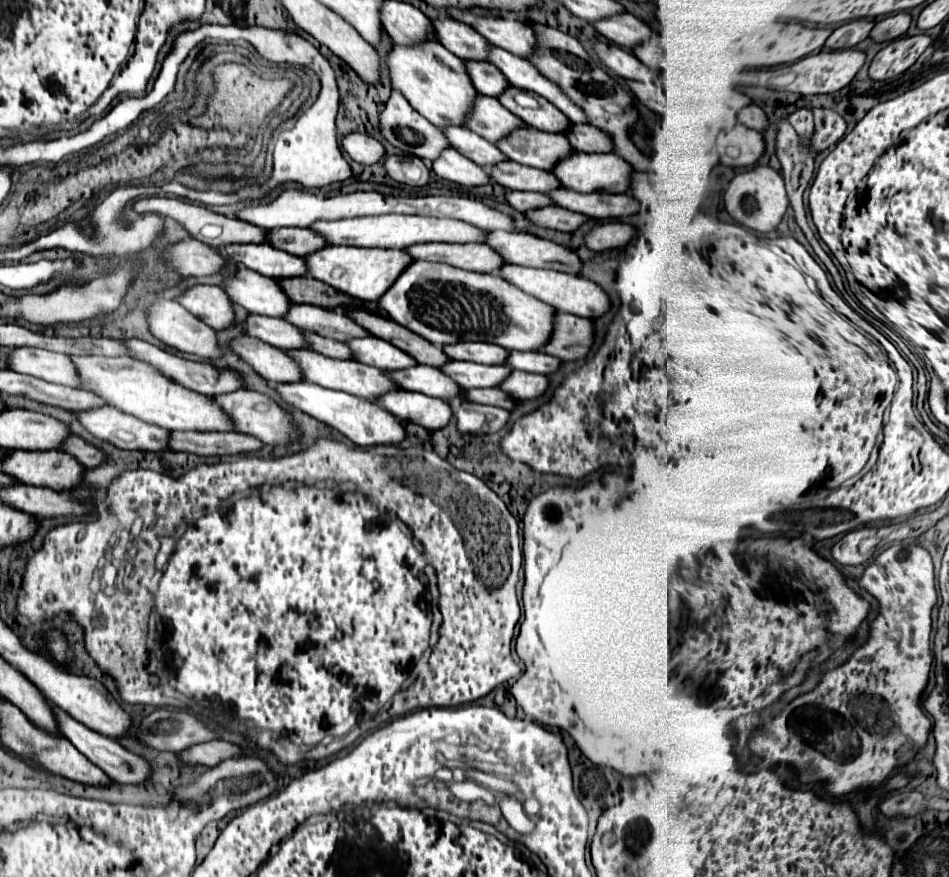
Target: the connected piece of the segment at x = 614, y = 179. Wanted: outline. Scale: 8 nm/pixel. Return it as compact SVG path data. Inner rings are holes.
M573 152L569 156L563 156L551 168L553 176L559 180L559 184L563 188L569 188L575 192L611 192L611 194L625 194L627 192L627 180L629 180L631 170L633 168L619 156L585 154L585 152Z

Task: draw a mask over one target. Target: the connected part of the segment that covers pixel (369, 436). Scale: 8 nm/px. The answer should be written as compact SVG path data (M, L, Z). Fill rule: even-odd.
M289 382L289 384L271 384L275 394L293 410L301 410L319 422L339 430L345 438L349 438L357 446L375 446L375 444L399 444L405 438L405 430L399 424L399 420L389 414L387 410L379 408L373 402L367 402L363 398L337 392L337 390L327 390L317 384L309 382Z

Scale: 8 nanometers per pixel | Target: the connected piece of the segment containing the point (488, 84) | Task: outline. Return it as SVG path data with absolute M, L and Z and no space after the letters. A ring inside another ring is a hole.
M463 60L463 64L467 66L469 78L471 82L477 86L479 94L489 94L489 96L499 96L507 84L505 76L501 72L497 72L497 68L489 62L469 62Z

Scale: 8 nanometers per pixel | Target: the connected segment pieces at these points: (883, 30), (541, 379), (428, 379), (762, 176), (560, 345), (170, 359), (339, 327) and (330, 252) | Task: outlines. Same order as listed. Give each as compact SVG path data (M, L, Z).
M907 12L887 16L875 24L875 28L871 30L871 38L875 42L891 42L891 40L903 36L907 32L909 24L911 24L911 16Z
M515 370L497 388L507 392L513 400L527 400L527 398L537 398L547 390L547 378L541 374L525 374Z
M413 366L405 370L385 370L385 374L403 390L421 392L427 396L435 396L441 400L461 400L463 390L449 376L433 366Z
M755 166L751 170L737 174L729 182L729 188L725 190L723 202L725 202L725 210L733 216L733 220L737 220L741 226L747 226L755 232L775 230L787 210L787 204L789 204L781 174L769 166Z
M557 312L553 316L551 338L537 352L545 352L561 360L583 360L591 348L591 338L593 338L591 320Z
M123 340L121 344L125 346L127 356L137 358L137 360L153 366L153 368L155 368L157 372L161 372L165 378L181 384L183 388L195 390L195 392L199 392L199 394L209 394L209 396L213 396L213 394L221 394L221 392L239 390L239 386L241 386L239 376L237 376L235 372L231 372L231 370L219 370L219 368L215 368L215 366L211 366L211 364L201 364L201 362L193 362L193 360L183 360L183 358L173 356L173 354L169 354L169 352L165 352L165 350L149 344L149 342L143 342L143 340Z
M293 304L283 320L289 320L289 324L301 328L303 332L315 332L323 338L333 338L339 342L345 342L355 336L369 336L367 330L357 326L349 316L345 316L339 310L327 310L317 308L309 304Z
M325 246L317 252L311 252L303 258L307 264L307 276L321 280L323 284L329 284L337 288L339 292L345 292L347 296L353 296L361 302L375 302L381 292L397 280L397 276L405 270L405 266L411 264L411 256L401 250L383 250L383 248L351 248L351 246Z

